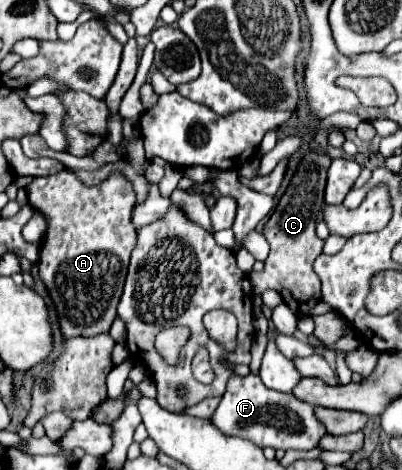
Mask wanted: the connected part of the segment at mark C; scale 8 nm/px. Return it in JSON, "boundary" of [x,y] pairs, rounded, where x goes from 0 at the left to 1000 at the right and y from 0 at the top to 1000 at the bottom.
{"boundary":[[[766,323],[746,340],[711,409],[701,413],[697,430],[687,434],[677,460],[657,477],[652,498],[672,519],[672,540],[657,557],[657,579],[622,583],[632,626],[652,626],[667,613],[682,613],[706,634],[706,647],[726,655],[741,677],[766,672],[766,664],[796,638],[796,591],[776,574],[776,562],[791,540],[801,540],[806,511],[786,502],[786,477],[801,455],[806,434],[806,396],[821,357],[821,332],[801,323]]]}

